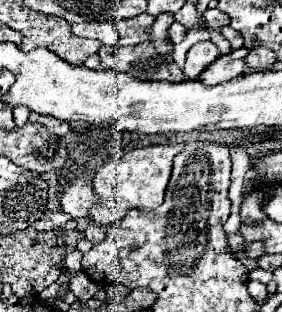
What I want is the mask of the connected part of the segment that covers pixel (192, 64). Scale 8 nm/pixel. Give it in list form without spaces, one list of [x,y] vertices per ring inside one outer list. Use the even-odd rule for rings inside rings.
[[[202,41],[190,47],[184,63],[186,79],[196,79],[208,65],[212,65],[220,57],[220,51],[212,41]]]

